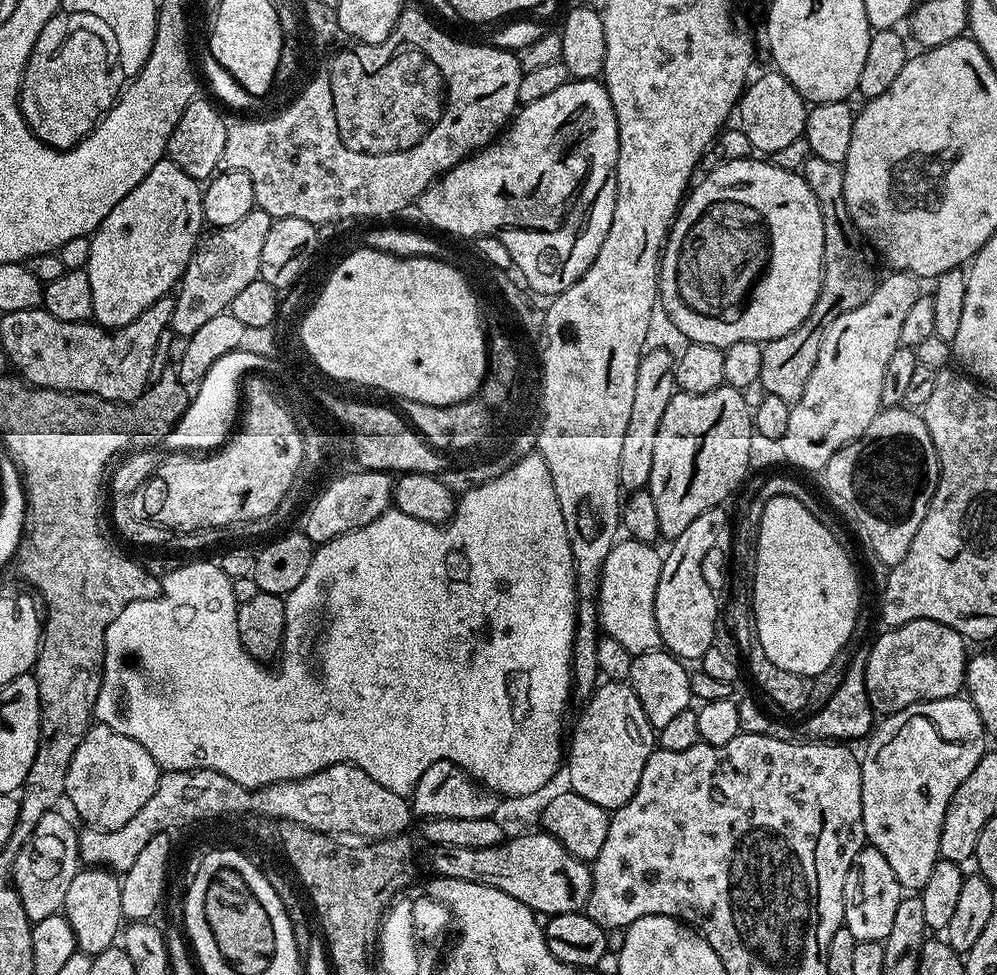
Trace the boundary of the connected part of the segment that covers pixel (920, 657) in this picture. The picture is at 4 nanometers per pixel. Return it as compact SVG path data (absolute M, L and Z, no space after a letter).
M915 620L897 628L888 628L867 649L868 665L864 671L866 694L876 714L901 712L907 704L922 700L941 700L961 695L964 672L970 652L964 649L965 637L950 626L933 620Z

